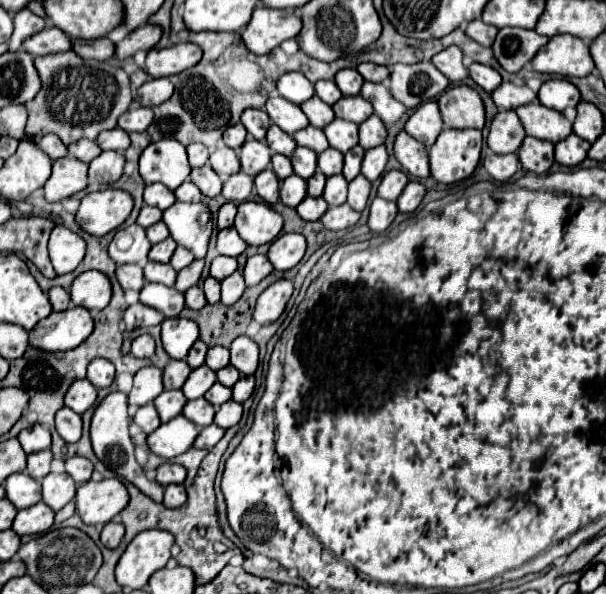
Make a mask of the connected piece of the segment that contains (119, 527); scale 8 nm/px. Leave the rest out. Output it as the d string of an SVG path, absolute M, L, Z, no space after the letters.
M116 521L106 523L104 529L102 529L102 533L100 533L100 541L108 549L116 549L120 545L122 537L124 537L124 525L116 523Z

